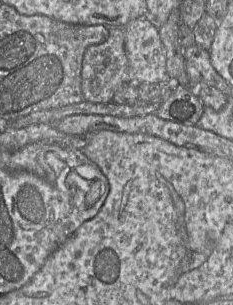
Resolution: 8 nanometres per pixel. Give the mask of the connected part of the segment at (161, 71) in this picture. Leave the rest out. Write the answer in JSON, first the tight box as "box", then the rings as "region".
{"box":[123,17,166,83],"region":[[[140,17],[128,22],[123,30],[130,82],[165,83],[166,56],[158,28],[147,17]]]}

